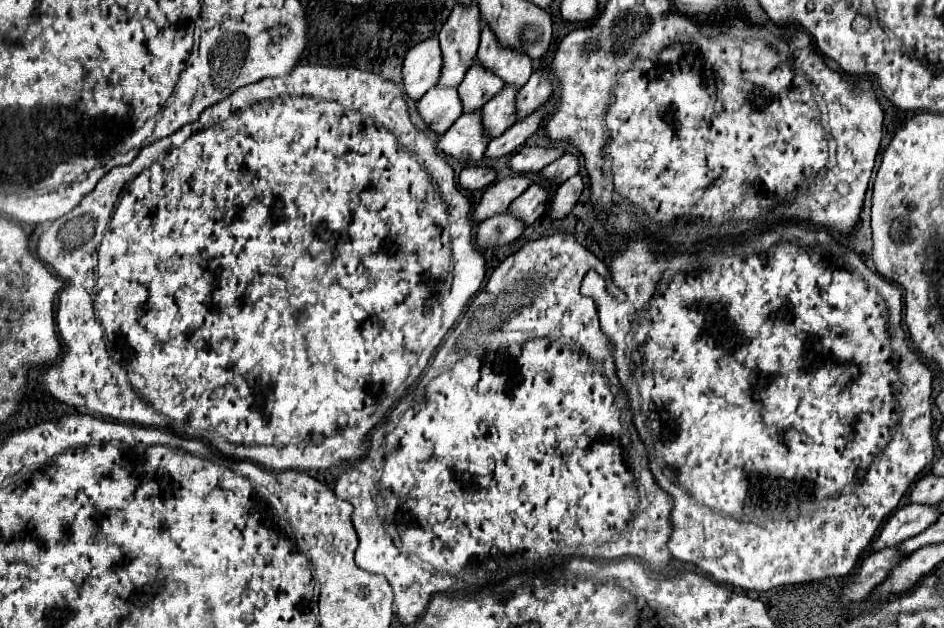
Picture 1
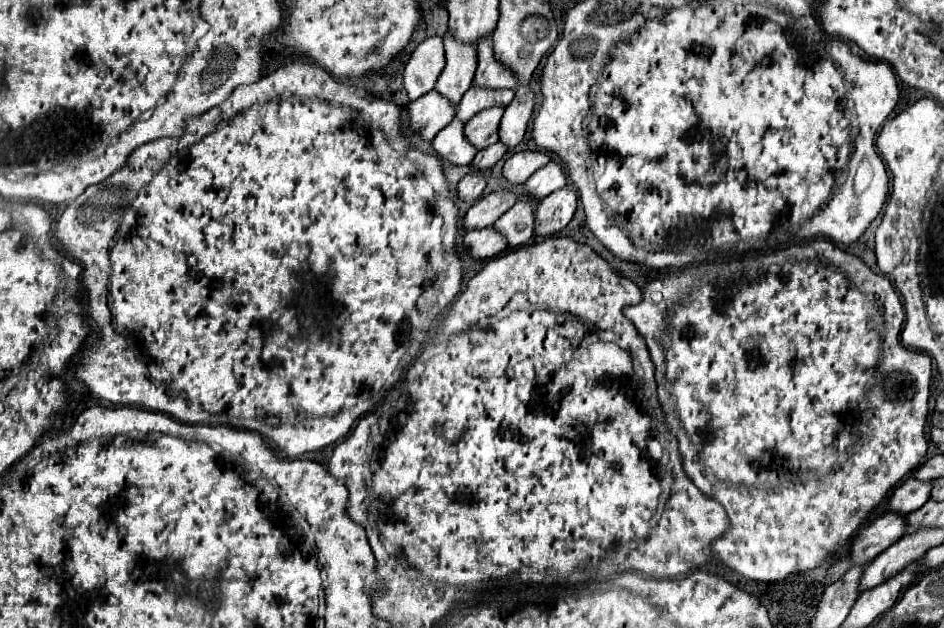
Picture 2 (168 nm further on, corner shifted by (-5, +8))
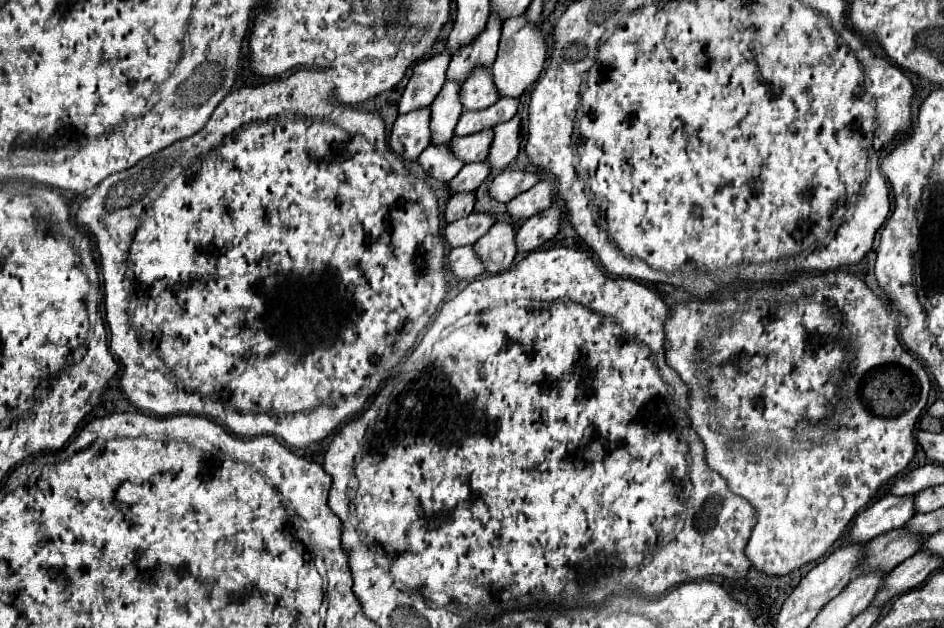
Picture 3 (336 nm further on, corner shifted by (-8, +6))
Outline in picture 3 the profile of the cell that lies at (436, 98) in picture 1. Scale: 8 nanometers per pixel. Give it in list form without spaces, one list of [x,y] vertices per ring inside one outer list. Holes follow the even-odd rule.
[[[420,108],[398,116],[390,132],[390,148],[396,154],[400,154],[406,160],[414,160],[424,148],[430,146],[430,142],[430,108]]]

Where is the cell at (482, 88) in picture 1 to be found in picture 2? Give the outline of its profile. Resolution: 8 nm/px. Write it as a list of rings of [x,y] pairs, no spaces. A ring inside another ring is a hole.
[[[469,88],[463,100],[457,106],[455,118],[461,122],[469,122],[477,112],[491,108],[491,106],[509,106],[515,96],[515,90],[485,90],[485,88]]]

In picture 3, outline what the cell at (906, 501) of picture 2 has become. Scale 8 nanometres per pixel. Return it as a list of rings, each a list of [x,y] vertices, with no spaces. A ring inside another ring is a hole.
[[[886,494],[856,516],[846,542],[870,542],[888,530],[904,526],[914,514],[914,496]]]

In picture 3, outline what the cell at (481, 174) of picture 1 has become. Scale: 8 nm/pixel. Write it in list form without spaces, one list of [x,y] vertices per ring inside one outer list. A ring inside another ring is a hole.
[[[456,192],[446,204],[446,212],[444,212],[446,222],[454,222],[458,218],[468,216],[474,210],[474,202],[476,202],[474,192]]]

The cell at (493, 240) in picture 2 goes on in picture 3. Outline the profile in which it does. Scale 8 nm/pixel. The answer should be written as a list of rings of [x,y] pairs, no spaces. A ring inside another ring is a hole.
[[[458,246],[450,250],[448,256],[450,264],[450,272],[462,280],[474,280],[476,276],[484,274],[484,262],[480,262],[480,258],[476,258],[474,246]]]

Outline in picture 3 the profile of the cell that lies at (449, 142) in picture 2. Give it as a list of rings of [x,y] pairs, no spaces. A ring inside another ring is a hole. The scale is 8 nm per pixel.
[[[430,144],[420,156],[418,162],[424,166],[424,170],[434,176],[436,180],[444,180],[450,182],[464,166],[464,162],[460,158],[456,158],[452,154],[450,144]]]

